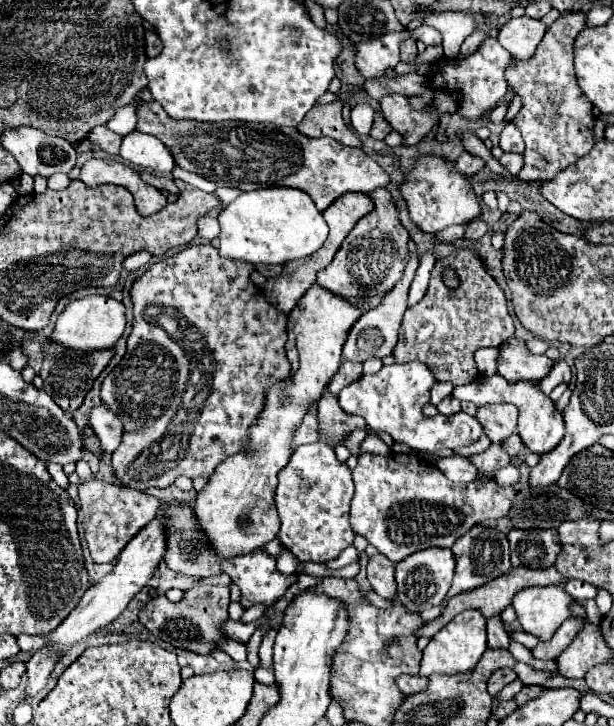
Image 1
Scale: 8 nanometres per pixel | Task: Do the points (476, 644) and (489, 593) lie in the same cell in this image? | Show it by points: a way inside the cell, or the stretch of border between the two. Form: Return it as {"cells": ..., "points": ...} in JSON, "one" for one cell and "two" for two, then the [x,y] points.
{"cells":"two","points":[[431,637],[434,637],[458,614],[466,610],[478,609],[482,611],[482,615],[487,620]]}

